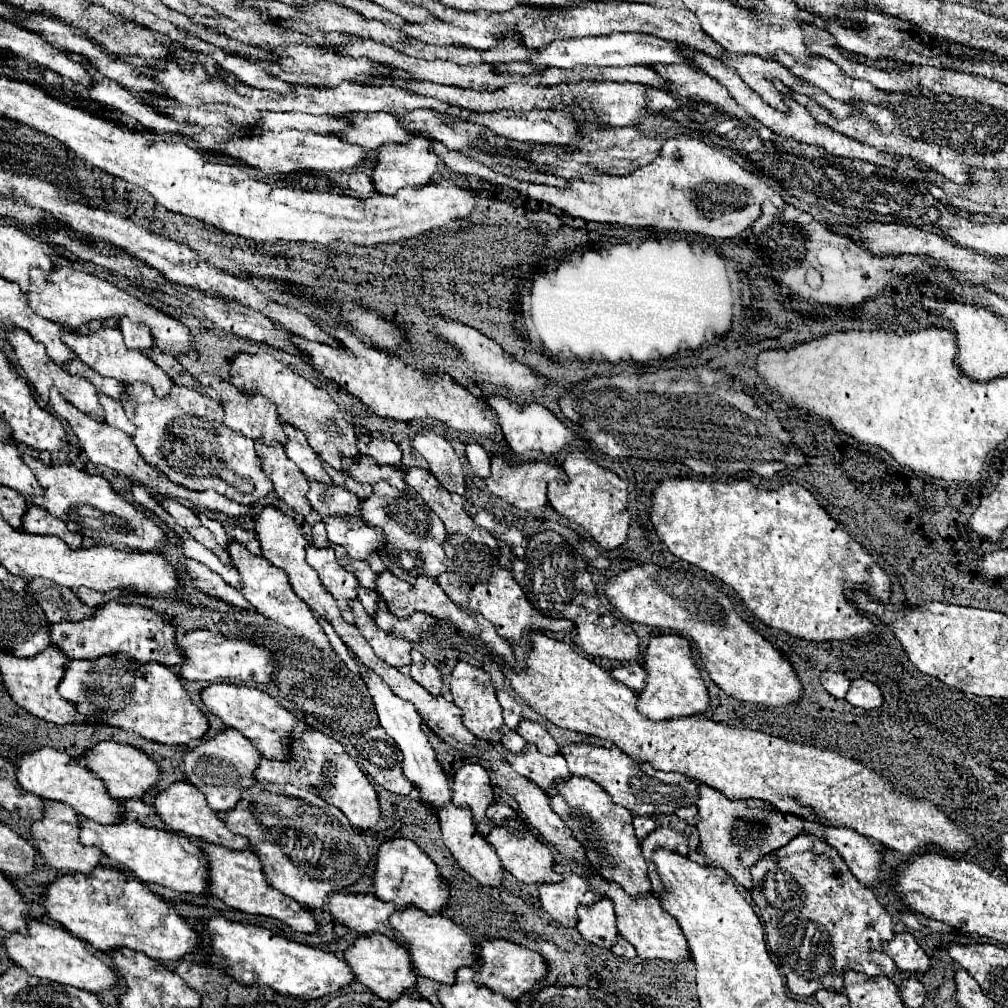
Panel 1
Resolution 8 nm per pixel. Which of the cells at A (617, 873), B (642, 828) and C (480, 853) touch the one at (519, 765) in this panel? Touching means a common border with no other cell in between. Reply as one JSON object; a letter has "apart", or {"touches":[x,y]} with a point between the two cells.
{"A":{"touches":[557,785]},"B":"apart","C":"apart"}

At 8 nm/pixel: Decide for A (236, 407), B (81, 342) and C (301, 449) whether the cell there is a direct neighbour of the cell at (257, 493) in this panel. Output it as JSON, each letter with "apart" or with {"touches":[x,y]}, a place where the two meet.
{"A":{"touches":[234,429]},"B":{"touches":[151,389]},"C":"apart"}

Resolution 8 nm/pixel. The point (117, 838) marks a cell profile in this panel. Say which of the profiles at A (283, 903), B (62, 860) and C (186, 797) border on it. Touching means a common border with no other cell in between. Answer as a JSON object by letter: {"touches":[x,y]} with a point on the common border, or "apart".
{"A":{"touches":[206,866]},"B":{"touches":[86,845]},"C":{"touches":[184,834]}}

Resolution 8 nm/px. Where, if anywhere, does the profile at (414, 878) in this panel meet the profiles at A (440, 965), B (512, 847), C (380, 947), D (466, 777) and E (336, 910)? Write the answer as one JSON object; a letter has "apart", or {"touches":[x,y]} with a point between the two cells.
{"A":{"touches":[419,909]},"B":"apart","C":"apart","D":"apart","E":{"touches":[385,901]}}

